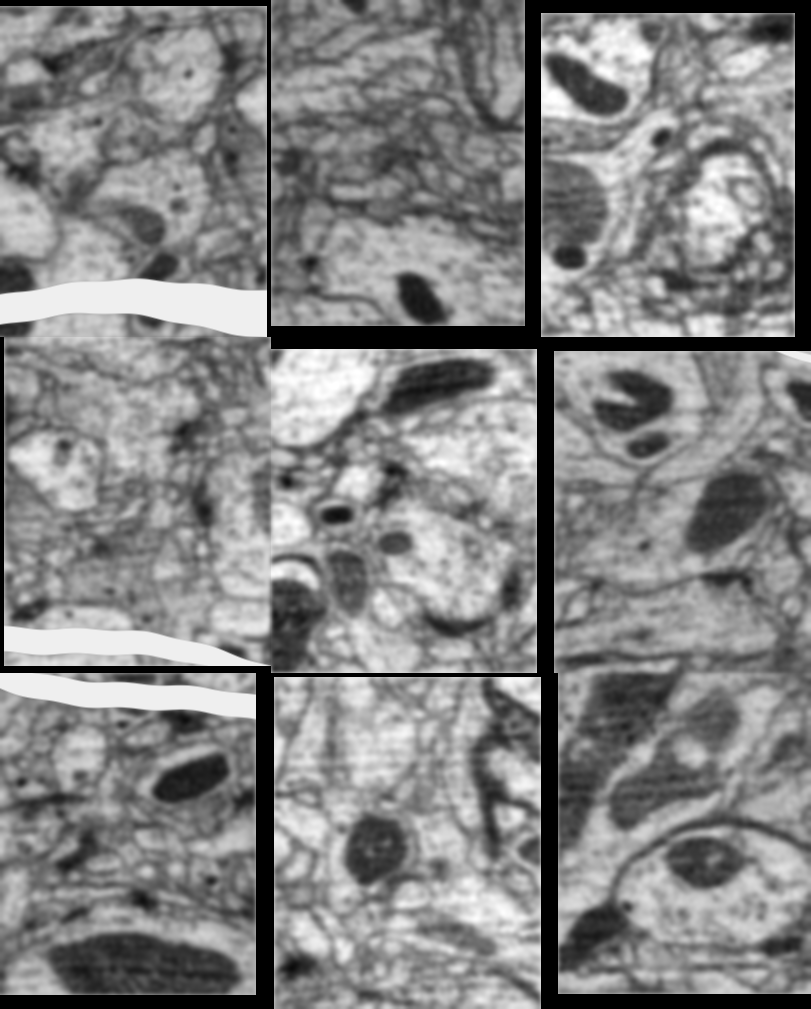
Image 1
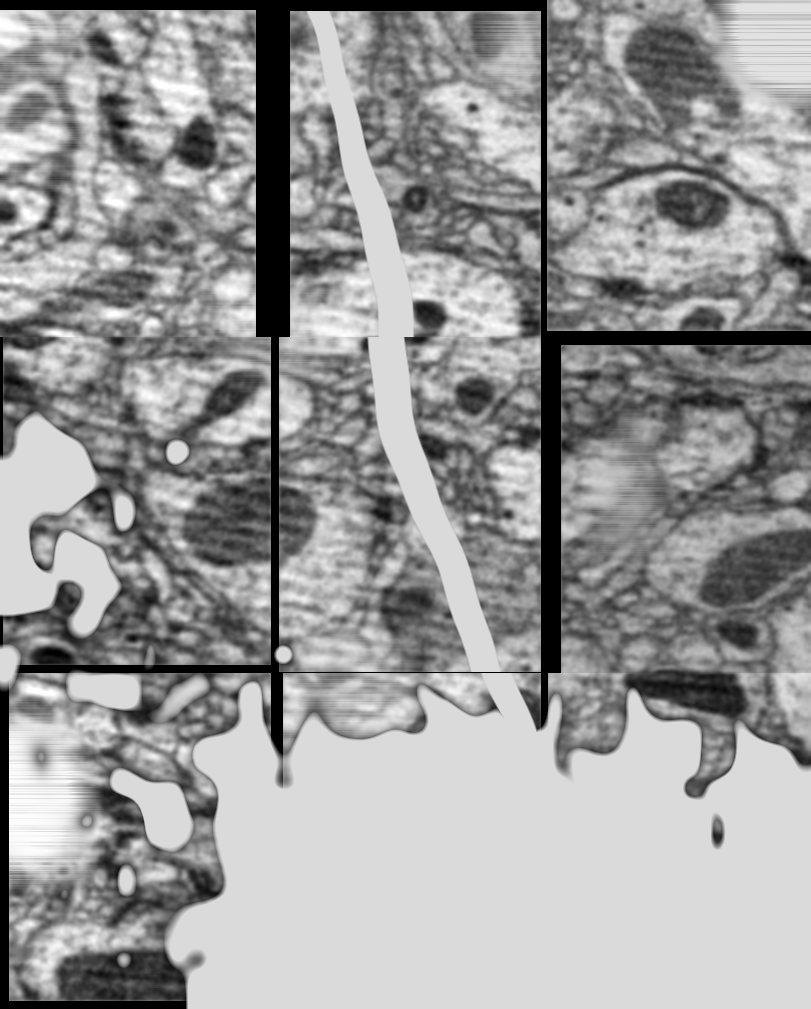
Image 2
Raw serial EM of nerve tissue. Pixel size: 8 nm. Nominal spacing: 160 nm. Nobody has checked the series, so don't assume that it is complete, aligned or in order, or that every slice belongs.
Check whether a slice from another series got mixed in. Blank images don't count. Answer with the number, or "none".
none

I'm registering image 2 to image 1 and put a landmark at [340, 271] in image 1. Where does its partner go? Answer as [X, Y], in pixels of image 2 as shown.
[506, 321]

